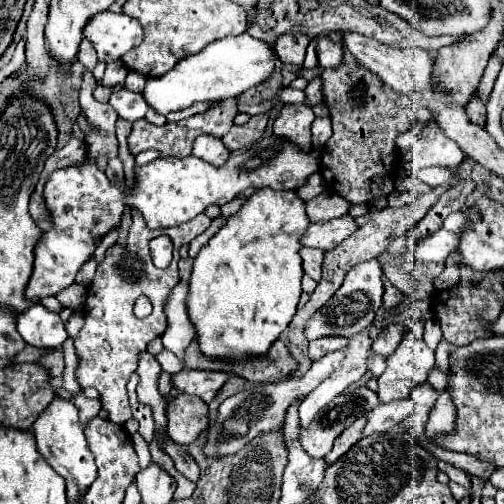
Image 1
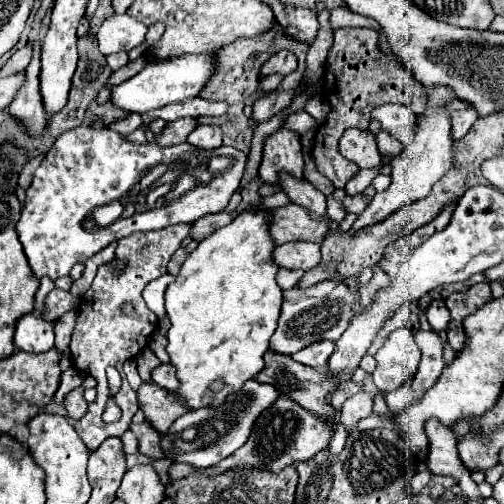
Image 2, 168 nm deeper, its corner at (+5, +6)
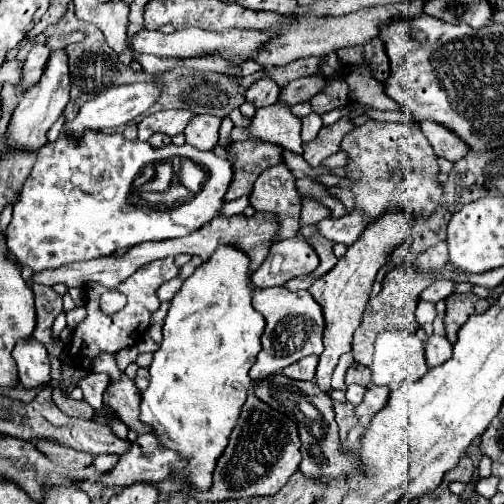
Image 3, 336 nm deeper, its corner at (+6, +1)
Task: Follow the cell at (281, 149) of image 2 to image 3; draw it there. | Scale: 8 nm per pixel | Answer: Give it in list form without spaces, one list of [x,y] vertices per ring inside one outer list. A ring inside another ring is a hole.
[[[285,165],[265,169],[265,173],[257,177],[253,193],[249,195],[249,203],[257,213],[271,213],[277,217],[279,229],[271,239],[273,243],[297,235],[301,197],[295,187],[295,177]]]

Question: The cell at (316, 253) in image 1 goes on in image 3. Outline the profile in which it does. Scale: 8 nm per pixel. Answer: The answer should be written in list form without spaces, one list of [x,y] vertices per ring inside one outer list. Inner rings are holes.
[[[301,237],[285,239],[269,249],[263,265],[251,275],[255,287],[281,287],[293,277],[309,275],[319,267],[315,249]]]

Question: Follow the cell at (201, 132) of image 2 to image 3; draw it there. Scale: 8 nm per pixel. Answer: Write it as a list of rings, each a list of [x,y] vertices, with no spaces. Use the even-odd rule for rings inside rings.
[[[197,115],[185,127],[185,143],[201,151],[211,151],[219,141],[221,119],[213,115]]]

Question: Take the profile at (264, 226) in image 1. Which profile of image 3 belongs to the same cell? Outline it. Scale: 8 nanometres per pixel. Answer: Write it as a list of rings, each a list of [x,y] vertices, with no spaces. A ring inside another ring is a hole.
[[[219,247],[219,253],[205,261],[171,301],[171,309],[163,325],[163,341],[153,353],[149,365],[149,387],[141,393],[141,421],[151,427],[163,449],[177,451],[187,465],[173,471],[169,477],[185,485],[183,491],[209,491],[213,485],[213,469],[221,457],[233,427],[237,425],[241,407],[245,403],[247,391],[251,389],[249,369],[261,351],[261,333],[265,329],[265,319],[251,305],[249,293],[253,291],[249,277],[249,259],[239,249]]]

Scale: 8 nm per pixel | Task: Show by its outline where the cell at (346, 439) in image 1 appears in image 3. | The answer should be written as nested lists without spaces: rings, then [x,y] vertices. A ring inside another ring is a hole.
[[[369,387],[365,391],[365,397],[363,397],[363,403],[359,407],[355,407],[355,415],[359,419],[365,419],[365,417],[373,417],[377,411],[383,409],[385,401],[389,397],[389,387]]]

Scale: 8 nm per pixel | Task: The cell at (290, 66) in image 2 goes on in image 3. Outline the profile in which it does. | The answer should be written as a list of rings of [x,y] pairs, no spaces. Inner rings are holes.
[[[263,77],[261,81],[253,83],[251,89],[245,93],[245,101],[249,101],[255,109],[261,109],[261,107],[269,107],[273,103],[277,103],[279,99],[279,85],[267,77]]]

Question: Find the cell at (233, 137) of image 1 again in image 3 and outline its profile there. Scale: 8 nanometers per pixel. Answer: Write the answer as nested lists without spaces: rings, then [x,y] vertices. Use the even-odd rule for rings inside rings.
[[[309,75],[309,77],[301,77],[291,81],[285,89],[281,89],[281,101],[291,105],[309,101],[311,97],[315,97],[317,93],[321,93],[327,85],[327,77],[325,75]]]

